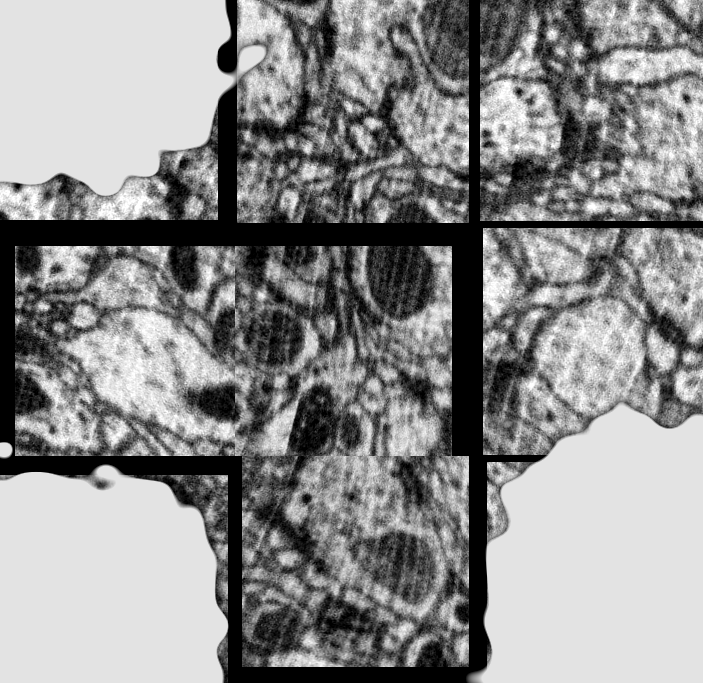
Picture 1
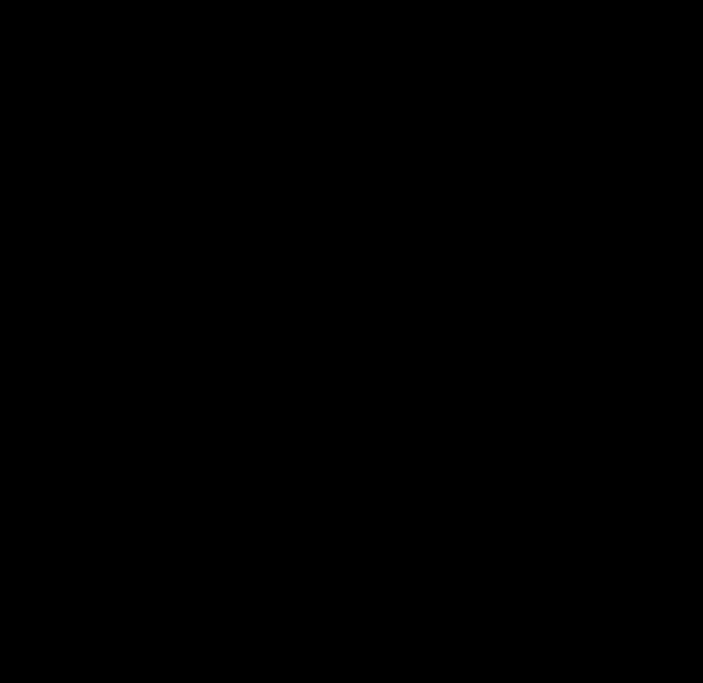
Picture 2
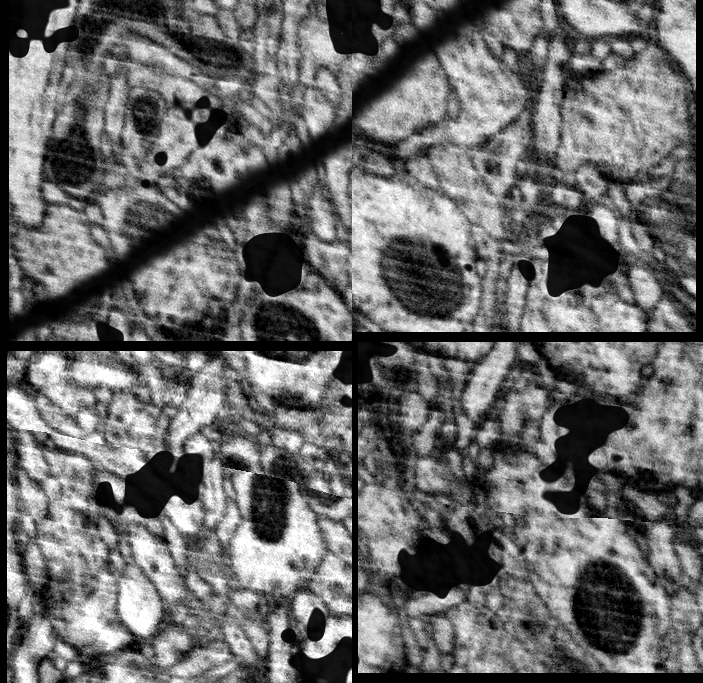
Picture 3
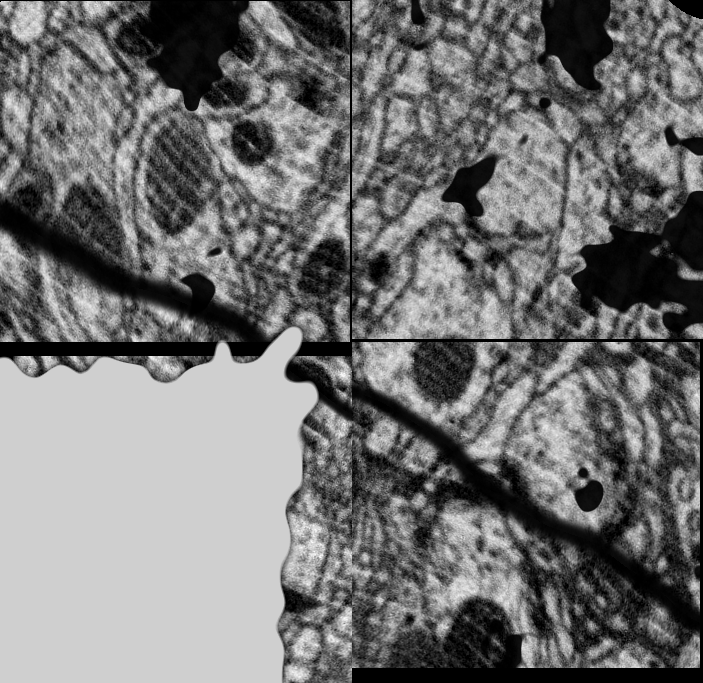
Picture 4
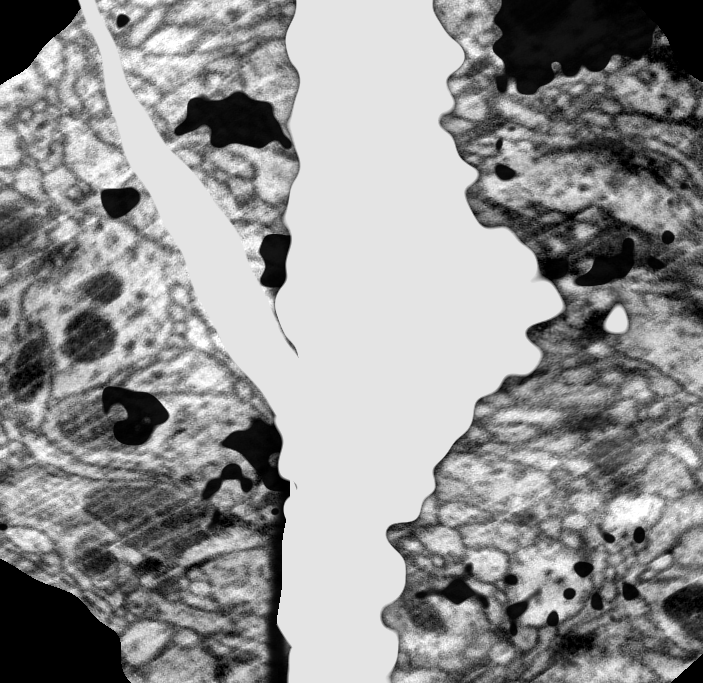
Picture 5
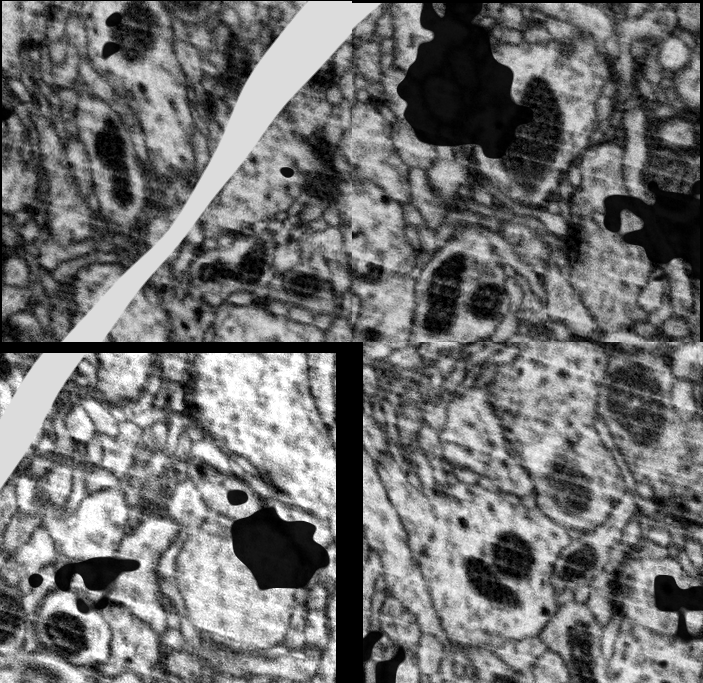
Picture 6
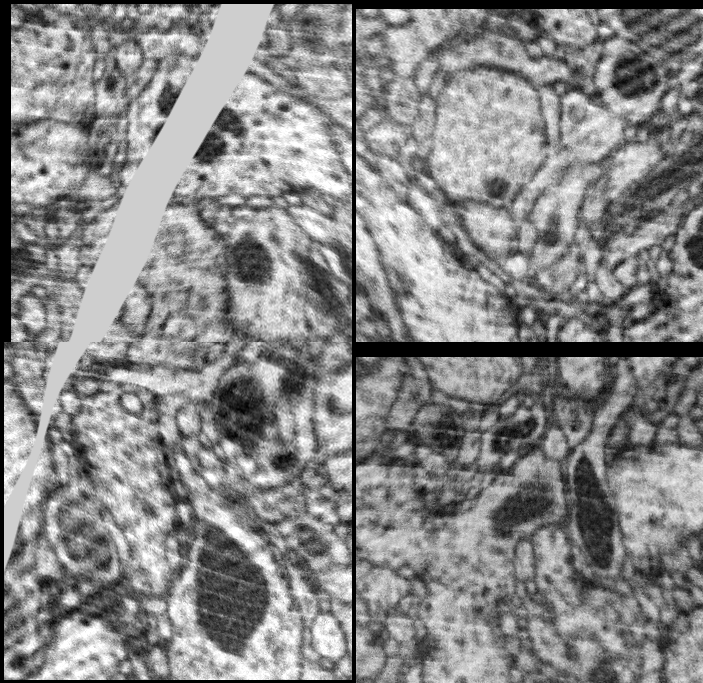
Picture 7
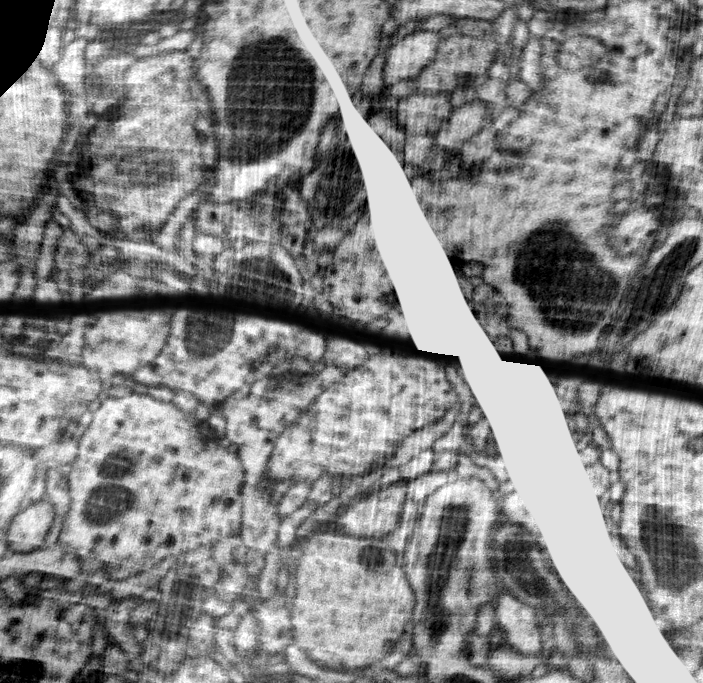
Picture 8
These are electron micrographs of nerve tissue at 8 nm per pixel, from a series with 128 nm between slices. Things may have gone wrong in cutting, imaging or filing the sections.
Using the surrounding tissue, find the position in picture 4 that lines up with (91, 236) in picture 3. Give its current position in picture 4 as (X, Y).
(125, 122)

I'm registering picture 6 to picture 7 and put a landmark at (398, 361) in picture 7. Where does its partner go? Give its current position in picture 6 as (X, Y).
(331, 374)

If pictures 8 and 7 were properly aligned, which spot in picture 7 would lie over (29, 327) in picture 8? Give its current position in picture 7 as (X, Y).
(27, 242)

